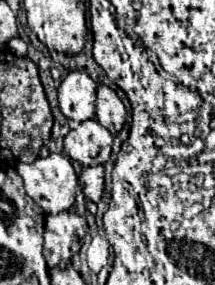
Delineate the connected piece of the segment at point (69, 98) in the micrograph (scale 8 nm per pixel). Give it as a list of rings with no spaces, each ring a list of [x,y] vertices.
[[[70,71],[58,89],[58,103],[66,119],[86,121],[94,117],[96,83],[86,71]]]

